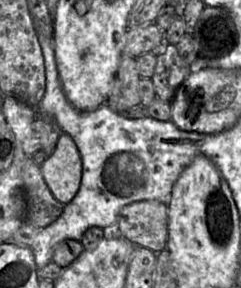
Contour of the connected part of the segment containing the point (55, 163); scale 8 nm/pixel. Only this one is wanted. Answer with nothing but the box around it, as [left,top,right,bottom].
[40,134,82,205]

